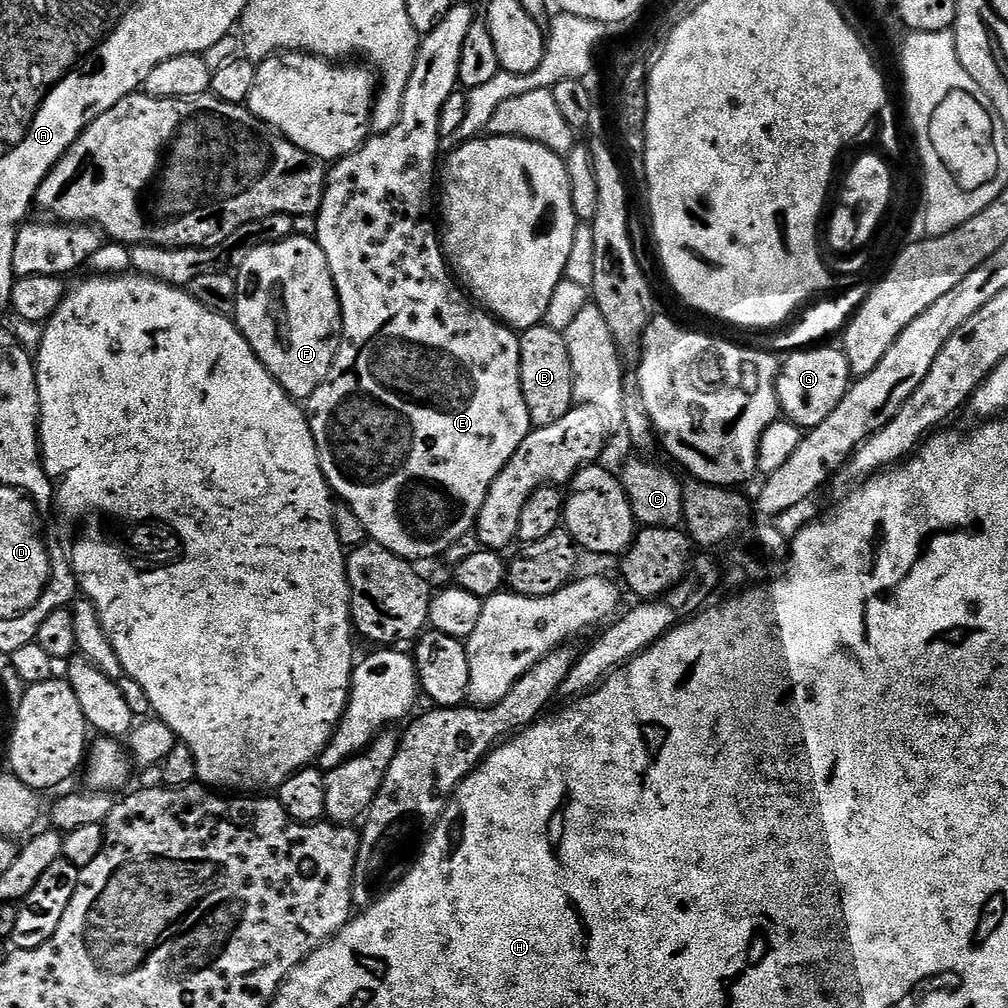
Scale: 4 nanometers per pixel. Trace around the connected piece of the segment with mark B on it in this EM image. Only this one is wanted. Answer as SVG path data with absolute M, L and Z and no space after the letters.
M535 324L532 328L523 329L520 337L520 377L522 378L522 398L526 398L526 410L530 410L530 418L535 427L550 426L550 422L558 422L574 406L574 374L570 366L570 350L566 350L564 333L550 330L544 324Z

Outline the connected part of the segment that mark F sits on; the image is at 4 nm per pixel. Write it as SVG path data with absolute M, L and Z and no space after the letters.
M293 234L282 242L274 242L266 246L258 246L258 250L250 250L250 255L246 257L246 262L242 262L242 266L235 273L235 277L236 311L234 313L234 323L236 327L240 329L240 333L244 335L246 342L262 362L262 366L266 366L266 370L282 386L282 390L286 390L286 394L291 396L293 401L308 401L314 394L314 390L318 390L318 386L322 386L322 382L326 382L326 378L334 366L336 351L340 348L340 339L344 333L344 315L340 312L340 299L336 293L334 278L330 274L330 266L326 262L326 254L322 254L320 245L316 243L311 235L299 236L299 234Z

